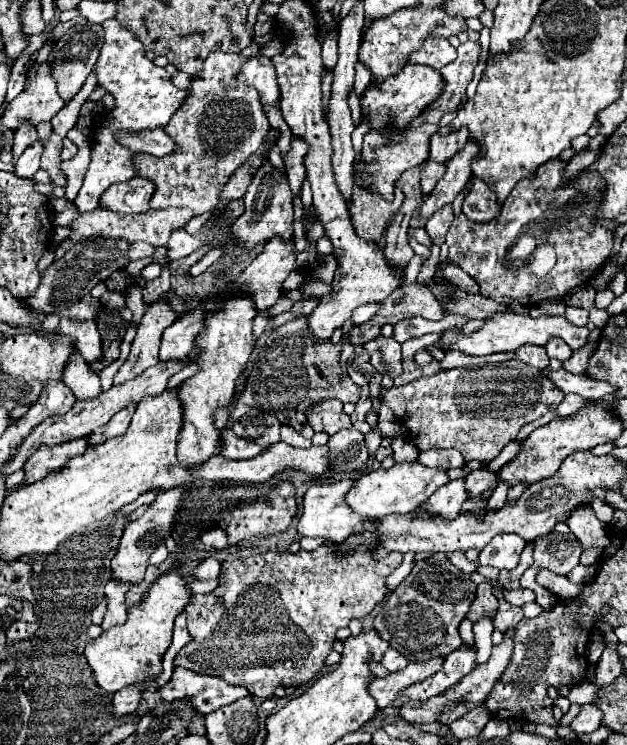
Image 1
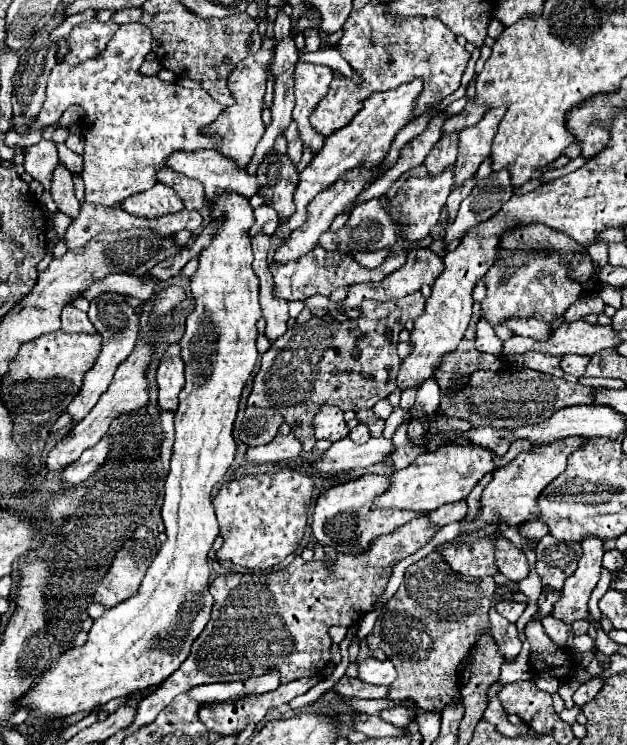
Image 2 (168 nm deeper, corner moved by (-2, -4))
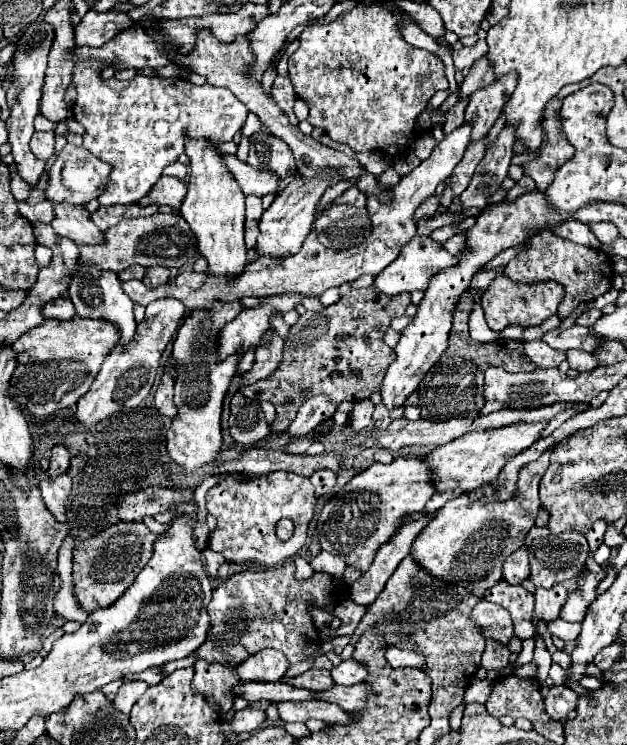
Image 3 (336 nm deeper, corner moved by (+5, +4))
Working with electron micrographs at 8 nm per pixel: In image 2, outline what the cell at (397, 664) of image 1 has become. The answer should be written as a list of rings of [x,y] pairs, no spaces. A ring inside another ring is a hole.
[[[367,658],[367,660],[359,662],[357,678],[367,682],[367,684],[389,686],[397,678],[397,672],[395,672],[395,668],[393,668],[393,664],[389,660],[387,662],[379,662],[375,658]]]

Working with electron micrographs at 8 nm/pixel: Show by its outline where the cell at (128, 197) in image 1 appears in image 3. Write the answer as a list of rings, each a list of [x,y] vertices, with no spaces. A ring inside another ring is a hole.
[[[174,176],[158,178],[158,184],[140,200],[140,206],[156,204],[156,206],[170,206],[174,210],[180,208],[182,196],[186,196],[186,184]]]

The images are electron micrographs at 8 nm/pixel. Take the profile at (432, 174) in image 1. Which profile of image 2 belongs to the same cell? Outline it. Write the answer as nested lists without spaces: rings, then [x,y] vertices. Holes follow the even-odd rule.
[[[457,132],[441,136],[441,140],[435,144],[435,148],[429,152],[425,160],[429,174],[437,174],[441,172],[441,168],[447,168],[451,162],[457,160],[457,144],[459,144]]]

